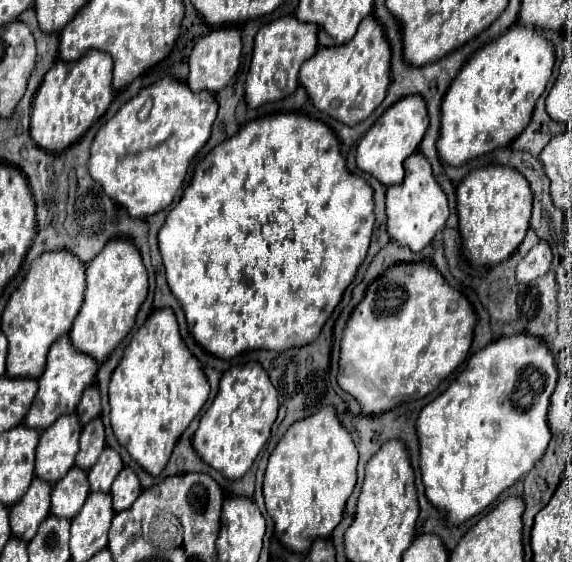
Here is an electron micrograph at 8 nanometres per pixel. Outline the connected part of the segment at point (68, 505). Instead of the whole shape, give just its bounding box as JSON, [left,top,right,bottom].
[52,468,90,518]

